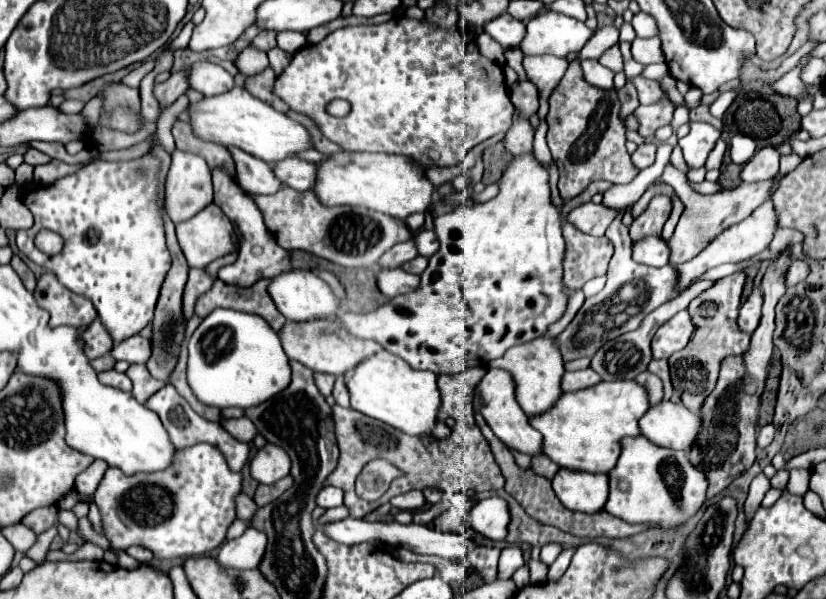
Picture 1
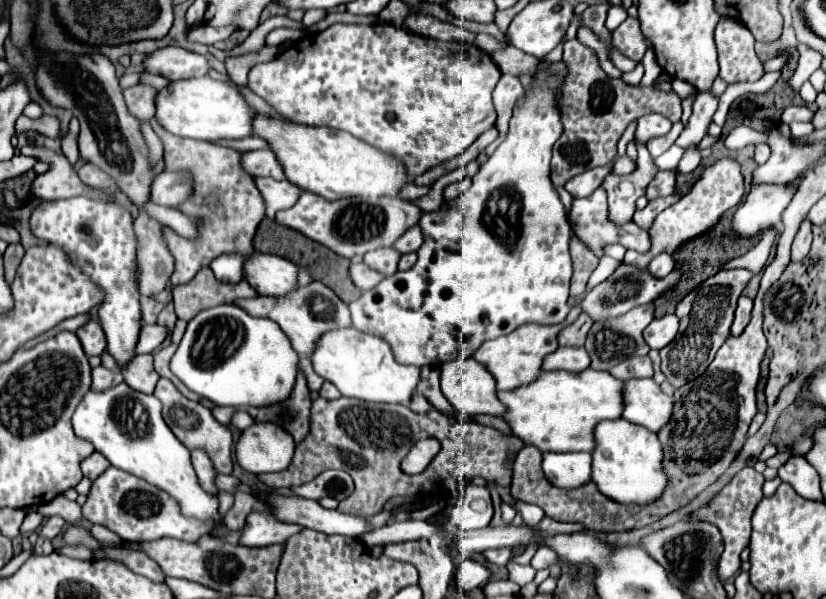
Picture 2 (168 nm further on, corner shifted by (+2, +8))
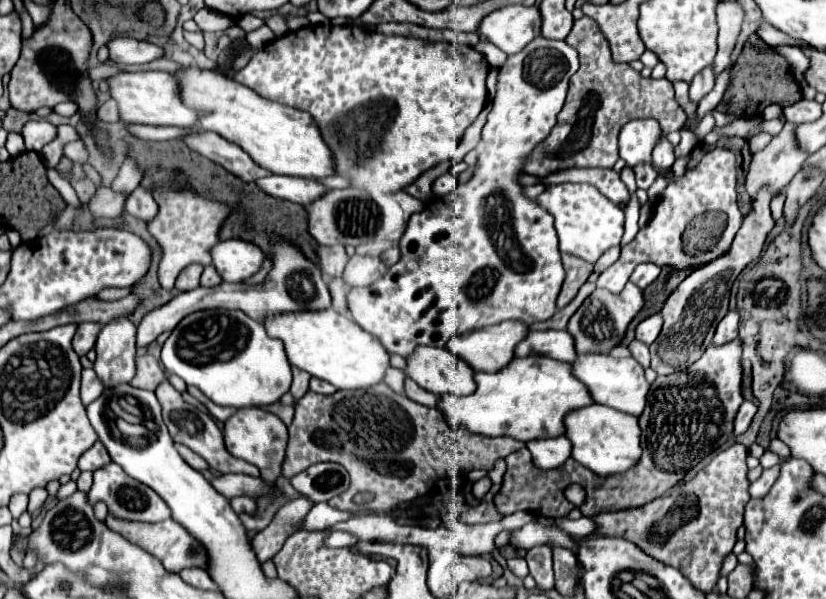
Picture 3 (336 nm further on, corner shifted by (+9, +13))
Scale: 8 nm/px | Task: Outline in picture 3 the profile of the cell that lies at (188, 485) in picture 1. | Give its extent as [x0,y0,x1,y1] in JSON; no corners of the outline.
[87,462,171,524]

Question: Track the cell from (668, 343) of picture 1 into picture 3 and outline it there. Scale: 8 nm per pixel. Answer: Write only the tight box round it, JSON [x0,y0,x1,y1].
[635,314,663,346]

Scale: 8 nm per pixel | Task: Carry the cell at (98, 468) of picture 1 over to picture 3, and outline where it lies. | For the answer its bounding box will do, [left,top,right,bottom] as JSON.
[79,440,111,470]

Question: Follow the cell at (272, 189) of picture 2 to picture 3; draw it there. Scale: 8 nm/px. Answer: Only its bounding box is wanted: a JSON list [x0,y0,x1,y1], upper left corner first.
[255,176,325,204]

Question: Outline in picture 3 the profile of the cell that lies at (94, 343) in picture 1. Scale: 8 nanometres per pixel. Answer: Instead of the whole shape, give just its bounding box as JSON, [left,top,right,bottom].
[73,322,101,356]

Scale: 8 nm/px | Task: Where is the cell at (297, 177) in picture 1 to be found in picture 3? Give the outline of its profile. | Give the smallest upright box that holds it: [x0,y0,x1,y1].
[183,128,271,182]

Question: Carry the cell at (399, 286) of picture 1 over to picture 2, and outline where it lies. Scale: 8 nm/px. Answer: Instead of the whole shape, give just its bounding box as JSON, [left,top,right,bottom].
[350,263,382,291]

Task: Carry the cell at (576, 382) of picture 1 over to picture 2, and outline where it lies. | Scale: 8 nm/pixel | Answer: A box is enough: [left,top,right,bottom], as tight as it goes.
[542,347,590,371]

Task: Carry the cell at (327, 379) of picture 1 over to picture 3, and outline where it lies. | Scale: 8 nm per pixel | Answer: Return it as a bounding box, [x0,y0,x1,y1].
[291,366,309,400]

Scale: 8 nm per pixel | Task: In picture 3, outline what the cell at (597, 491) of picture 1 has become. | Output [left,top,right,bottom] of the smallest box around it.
[527,436,571,470]

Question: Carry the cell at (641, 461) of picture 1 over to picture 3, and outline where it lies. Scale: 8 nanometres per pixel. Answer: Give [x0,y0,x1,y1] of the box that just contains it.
[565,404,643,476]

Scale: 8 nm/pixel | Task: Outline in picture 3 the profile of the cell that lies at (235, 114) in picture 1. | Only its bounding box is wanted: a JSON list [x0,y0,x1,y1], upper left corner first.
[109,72,201,126]

